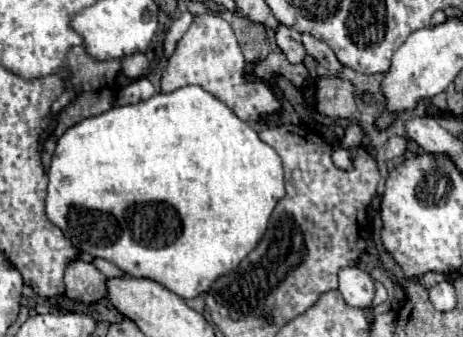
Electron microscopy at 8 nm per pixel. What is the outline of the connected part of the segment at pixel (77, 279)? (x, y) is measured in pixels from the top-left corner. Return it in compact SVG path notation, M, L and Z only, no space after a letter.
M76 259L64 271L64 287L66 297L90 305L106 297L106 275L102 275L92 263L84 263Z

